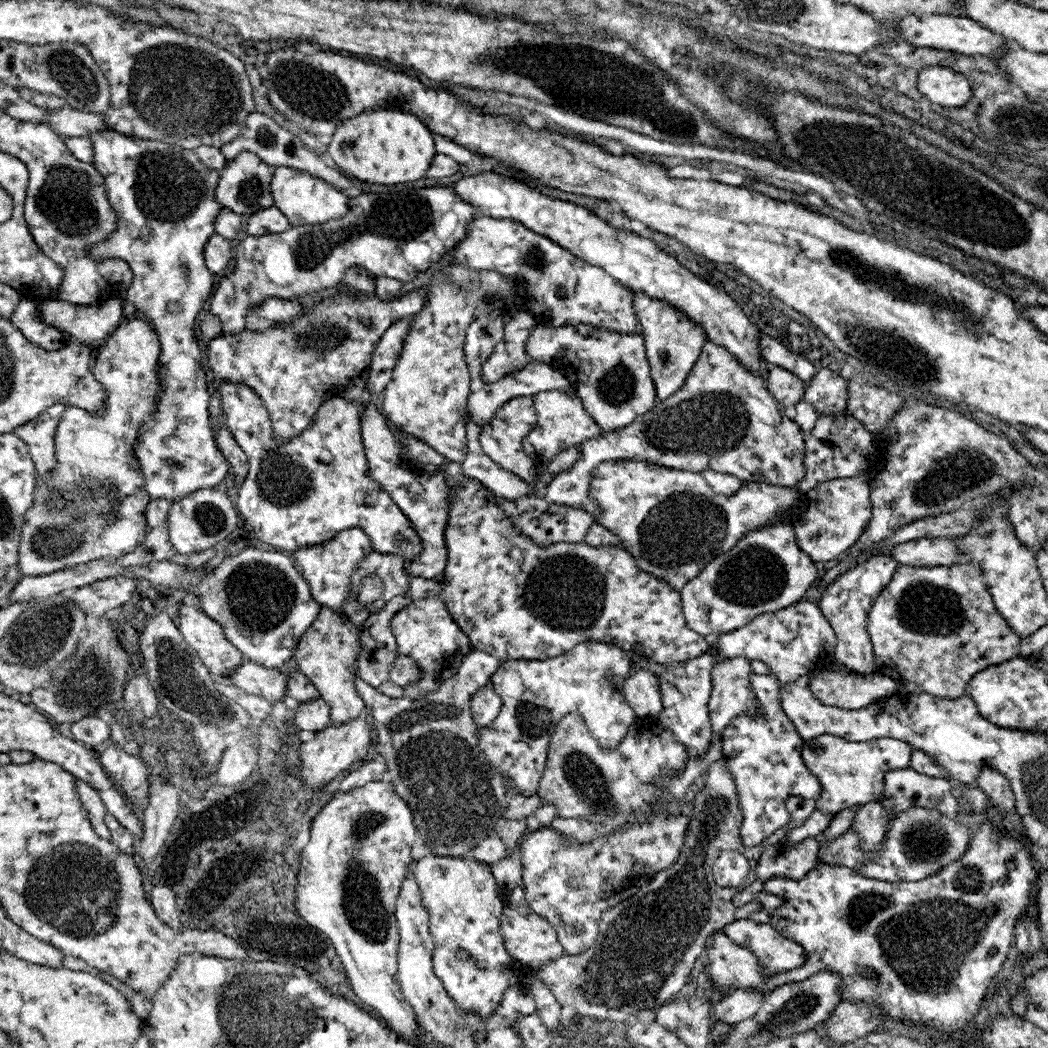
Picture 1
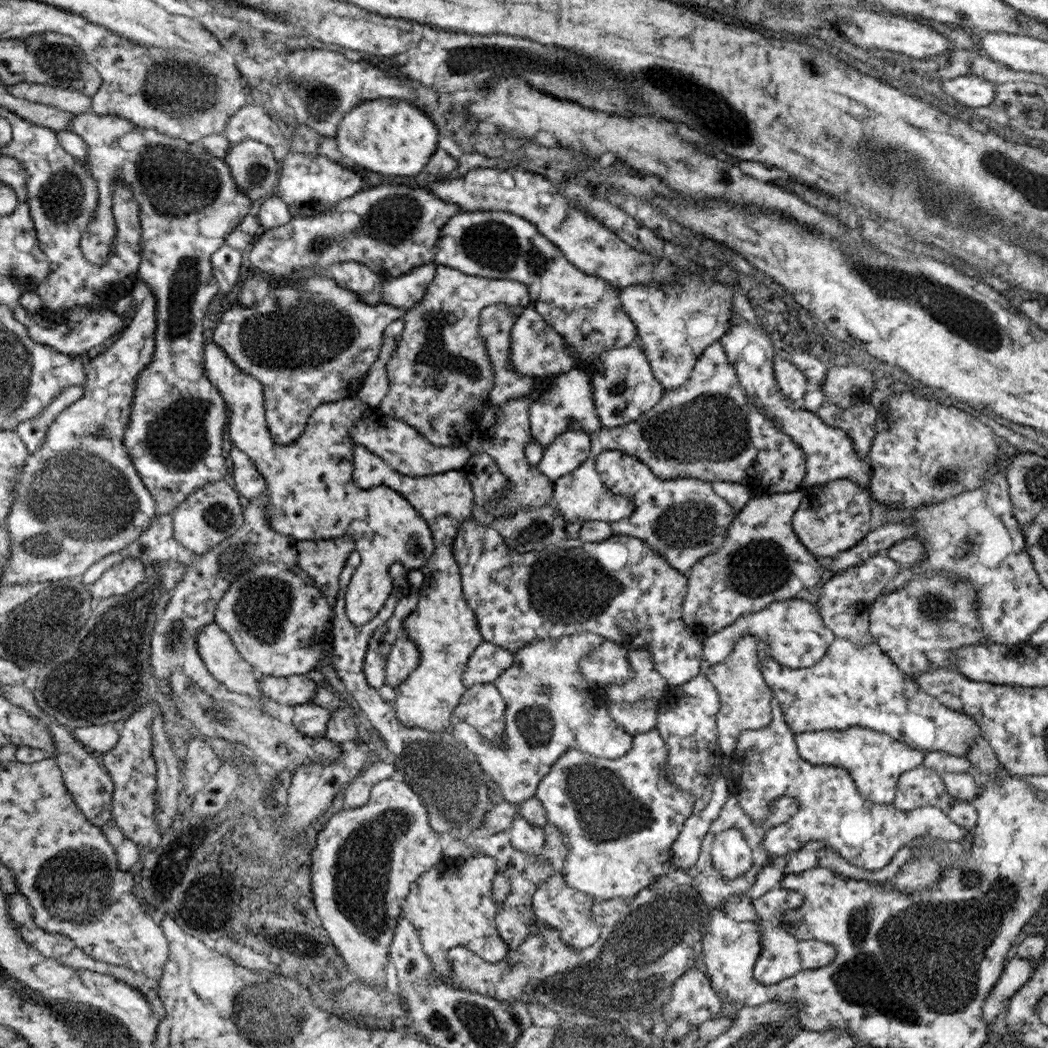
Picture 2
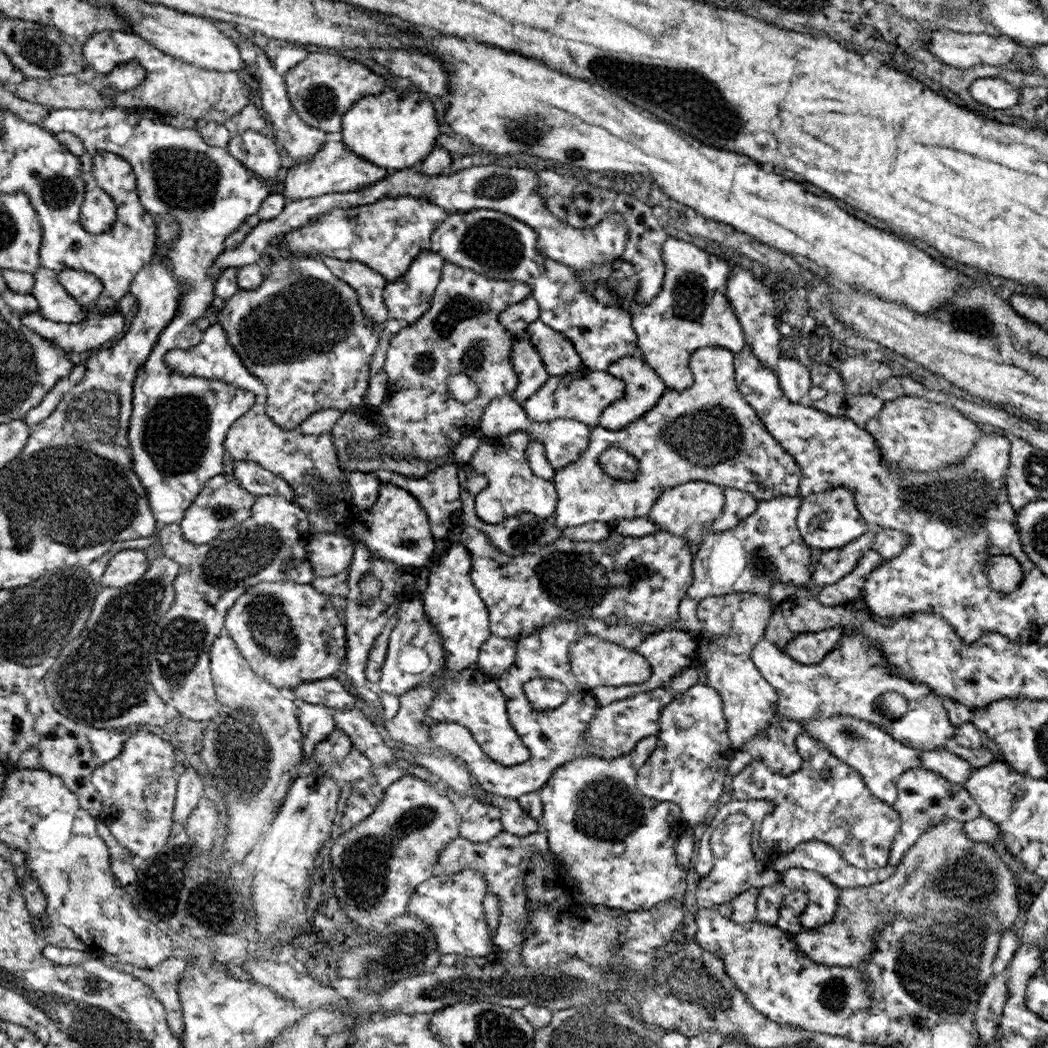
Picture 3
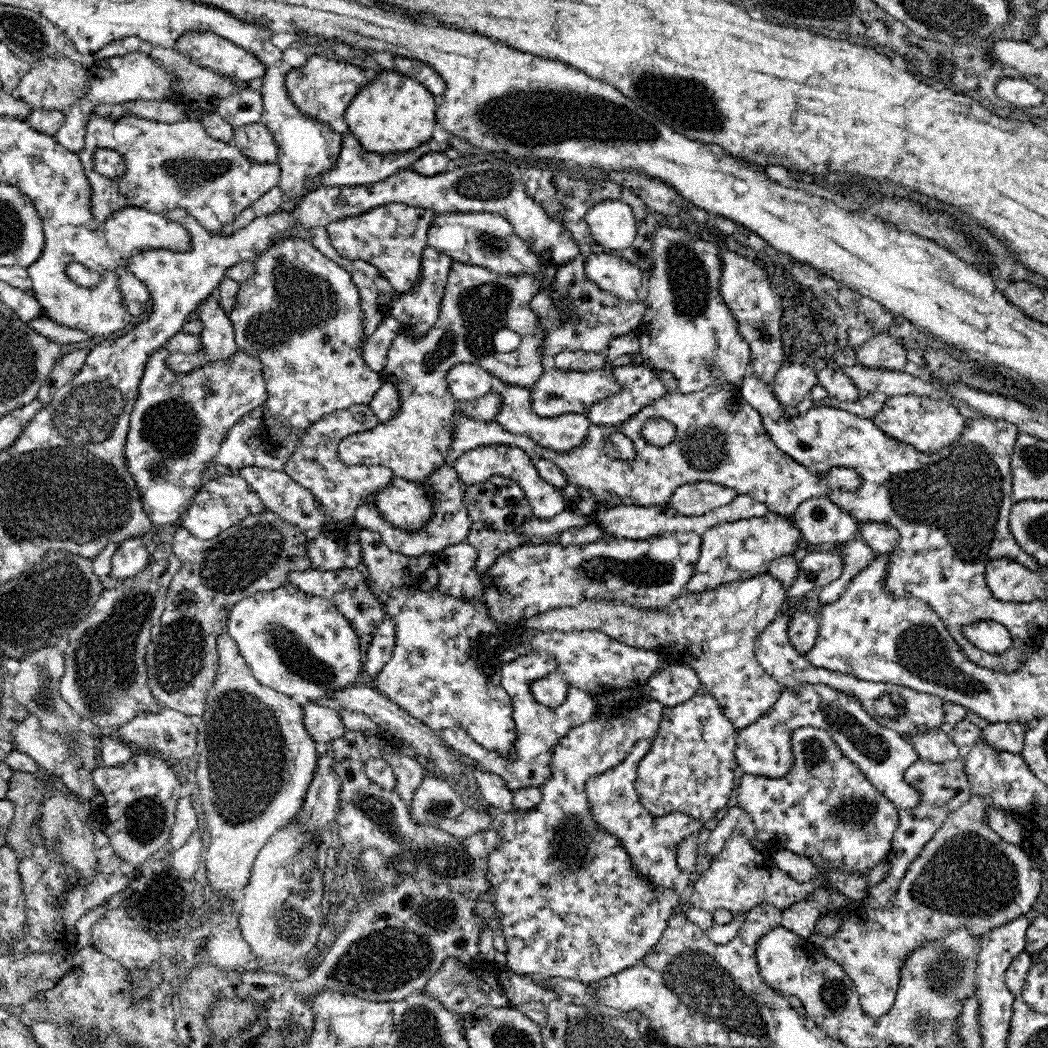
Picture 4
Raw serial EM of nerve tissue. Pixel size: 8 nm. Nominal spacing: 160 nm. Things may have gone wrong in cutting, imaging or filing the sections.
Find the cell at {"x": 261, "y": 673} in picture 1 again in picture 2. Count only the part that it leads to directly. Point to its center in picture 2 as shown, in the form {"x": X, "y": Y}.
{"x": 296, "y": 691}

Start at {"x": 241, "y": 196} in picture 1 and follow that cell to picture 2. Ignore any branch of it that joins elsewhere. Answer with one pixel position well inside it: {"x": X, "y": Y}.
{"x": 255, "y": 172}

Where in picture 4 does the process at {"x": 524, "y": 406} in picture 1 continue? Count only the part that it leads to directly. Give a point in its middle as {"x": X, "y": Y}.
{"x": 507, "y": 462}

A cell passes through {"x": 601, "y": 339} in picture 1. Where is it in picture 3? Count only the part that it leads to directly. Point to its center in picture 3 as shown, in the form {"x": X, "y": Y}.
{"x": 644, "y": 388}

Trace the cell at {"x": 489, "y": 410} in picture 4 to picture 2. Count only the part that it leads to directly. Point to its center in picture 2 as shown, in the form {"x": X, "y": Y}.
{"x": 439, "y": 382}

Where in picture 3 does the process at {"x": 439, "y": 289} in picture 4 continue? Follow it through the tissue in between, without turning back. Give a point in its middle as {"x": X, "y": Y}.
{"x": 408, "y": 298}

